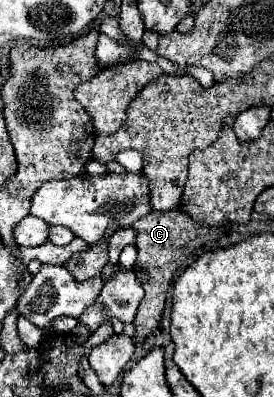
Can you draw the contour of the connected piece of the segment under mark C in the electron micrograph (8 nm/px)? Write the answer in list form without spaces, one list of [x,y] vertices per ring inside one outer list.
[[[172,209],[172,211],[150,211],[142,219],[134,221],[132,229],[136,231],[136,249],[138,249],[134,273],[146,291],[138,315],[134,319],[136,337],[138,337],[134,341],[140,343],[160,325],[164,303],[166,303],[166,291],[170,287],[174,273],[182,269],[184,261],[190,255],[194,255],[198,249],[202,249],[212,241],[218,241],[228,231],[228,227],[202,227],[190,215],[186,215],[186,211]]]

